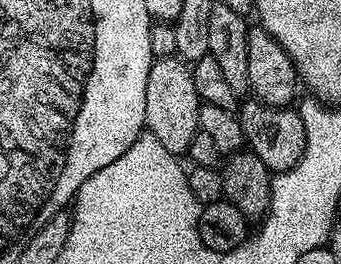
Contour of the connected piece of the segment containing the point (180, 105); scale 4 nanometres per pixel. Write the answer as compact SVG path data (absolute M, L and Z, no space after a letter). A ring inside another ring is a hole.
M162 56L153 59L150 74L146 82L146 118L147 131L166 150L173 154L187 153L200 131L200 105L202 101L198 90L194 90L192 69L185 61L176 56Z

